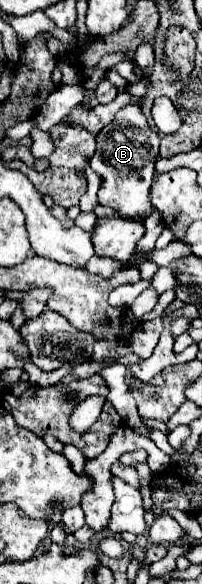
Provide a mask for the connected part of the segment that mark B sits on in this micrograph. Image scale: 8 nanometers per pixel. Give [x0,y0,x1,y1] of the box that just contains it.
[91,104,159,220]

